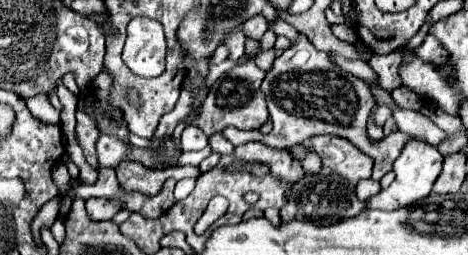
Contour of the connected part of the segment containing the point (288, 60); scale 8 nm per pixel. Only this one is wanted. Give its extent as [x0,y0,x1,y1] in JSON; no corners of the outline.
[221,18,413,180]

